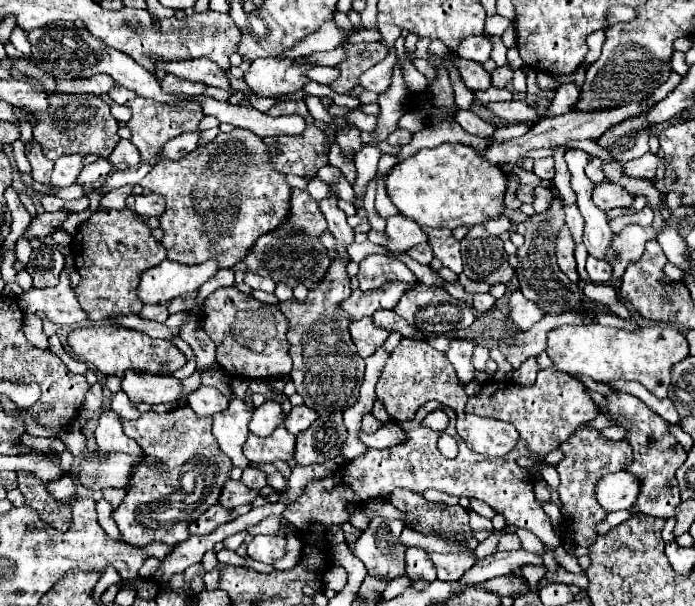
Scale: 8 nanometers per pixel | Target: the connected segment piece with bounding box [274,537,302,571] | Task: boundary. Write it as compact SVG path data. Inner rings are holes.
M288 537L285 554L282 558L275 561L274 566L277 570L288 570L294 567L301 557L301 540L299 537Z

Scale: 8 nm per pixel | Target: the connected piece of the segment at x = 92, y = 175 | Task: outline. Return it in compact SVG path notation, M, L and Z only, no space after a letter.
M100 157L96 163L86 165L86 167L80 171L80 177L76 179L76 185L86 187L86 185L90 185L90 183L94 183L94 181L98 181L98 179L110 175L112 171L114 171L114 167L108 163L108 159L102 159L102 157Z

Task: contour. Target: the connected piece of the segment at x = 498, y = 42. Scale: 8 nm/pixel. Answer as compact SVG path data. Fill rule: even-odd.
M490 37L492 39L492 59L494 59L494 63L498 65L498 67L504 67L508 61L506 61L506 47L504 47L504 43L502 43L502 39L500 37Z

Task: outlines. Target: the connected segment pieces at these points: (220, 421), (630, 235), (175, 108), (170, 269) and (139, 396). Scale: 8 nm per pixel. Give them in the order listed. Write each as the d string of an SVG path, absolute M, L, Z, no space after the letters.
M232 399L226 411L214 415L214 423L212 423L212 433L218 439L220 449L232 459L234 467L240 469L246 469L250 465L250 461L246 461L242 453L242 445L250 433L248 423L252 413L254 409L246 407L242 399Z
M626 225L620 233L614 233L612 249L616 257L610 261L614 273L620 271L620 275L624 275L628 265L632 265L634 261L640 261L640 257L644 255L646 243L656 241L656 237L658 237L658 231L654 227L640 227L640 225Z
M114 85L114 89L108 93L118 105L126 105L132 109L132 119L128 121L128 129L132 133L132 143L140 149L142 161L144 163L152 163L156 161L162 145L182 133L194 131L200 123L202 109L198 107L196 101L176 101L176 103L156 103L152 99L144 99L134 95L134 91L130 89L122 89L120 85Z
M164 259L154 269L148 269L142 275L138 297L142 303L170 303L174 297L198 291L202 283L212 279L218 271L214 259L200 265L182 265Z
M126 371L122 375L122 391L128 395L130 403L168 403L176 401L180 395L180 381L172 375L152 375L142 371Z

